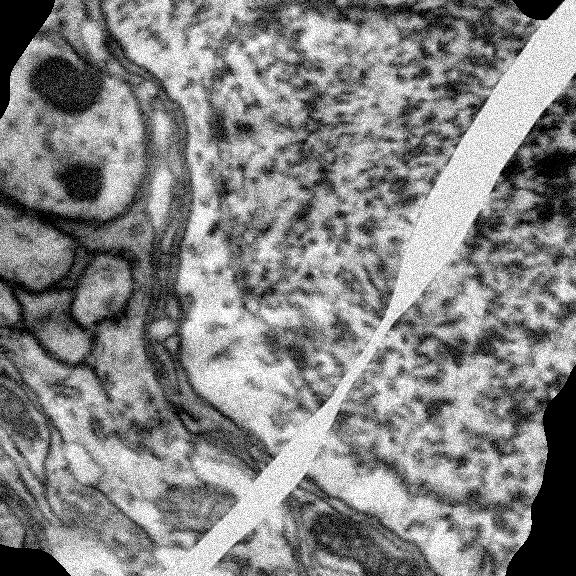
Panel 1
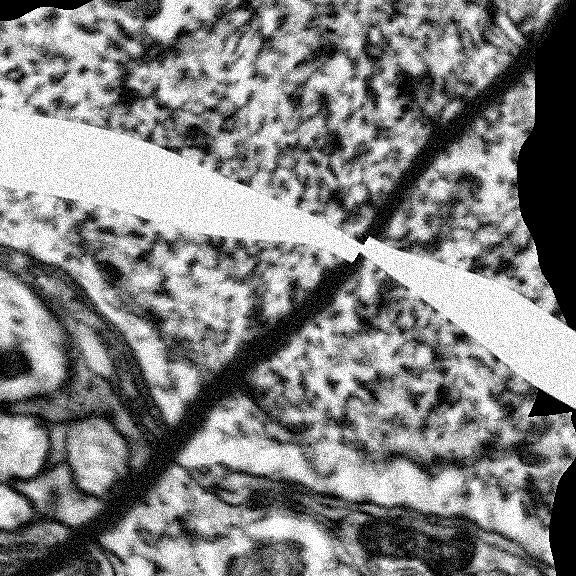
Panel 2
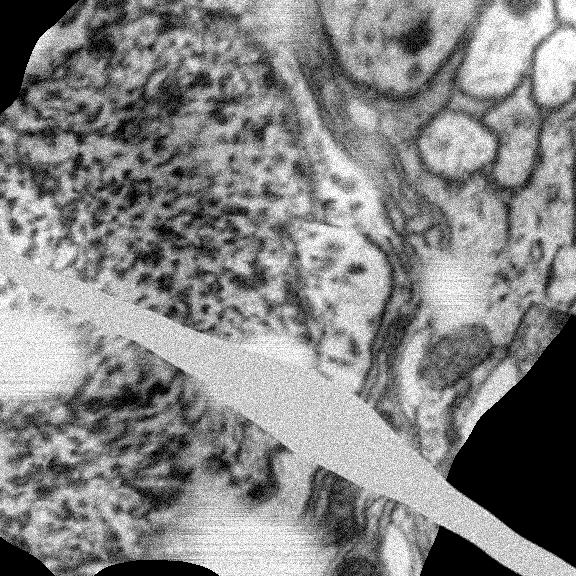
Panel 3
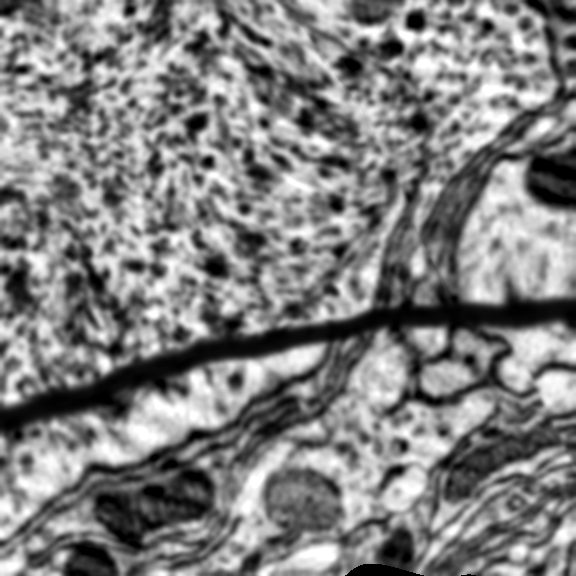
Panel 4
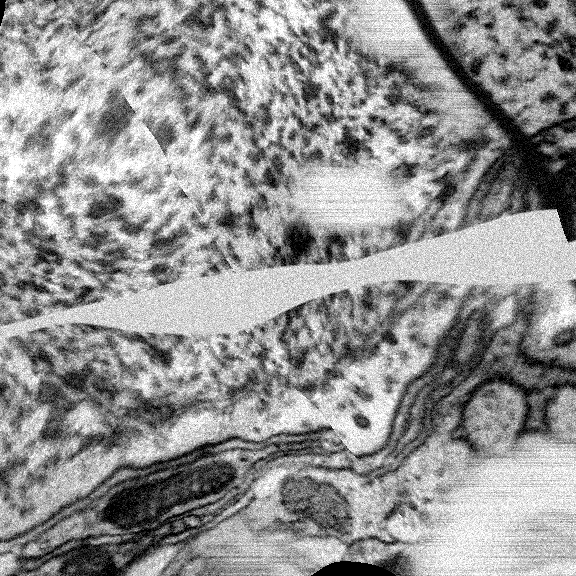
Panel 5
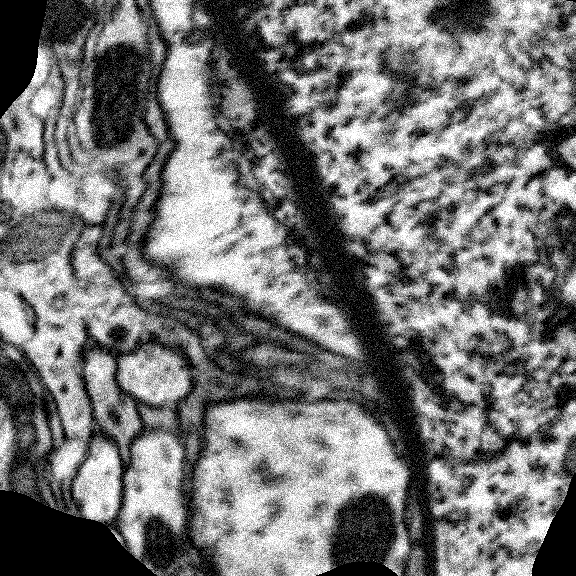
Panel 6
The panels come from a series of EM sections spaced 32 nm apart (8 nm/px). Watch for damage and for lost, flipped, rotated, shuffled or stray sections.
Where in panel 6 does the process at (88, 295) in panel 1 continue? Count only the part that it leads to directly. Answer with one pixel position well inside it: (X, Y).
(150, 373)

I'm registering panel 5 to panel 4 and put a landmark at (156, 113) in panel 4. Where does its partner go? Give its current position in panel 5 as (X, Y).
(279, 57)

